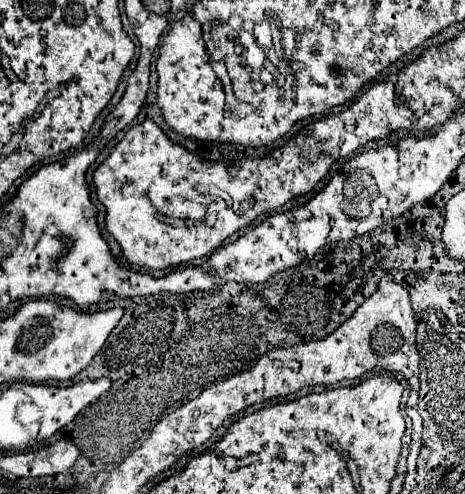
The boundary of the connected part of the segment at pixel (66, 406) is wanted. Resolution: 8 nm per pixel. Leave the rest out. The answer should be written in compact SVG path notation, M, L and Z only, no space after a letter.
M109 378L85 380L85 382L77 382L77 384L65 387L49 387L46 385L18 382L9 388L20 389L30 398L30 402L19 401L15 418L24 425L32 424L34 421L39 422L41 426L39 426L37 431L36 443L40 443L43 440L49 440L57 430L61 430L65 424L69 424L79 414L79 410L83 410L85 406L89 406L103 392L107 392L111 388L111 380Z

